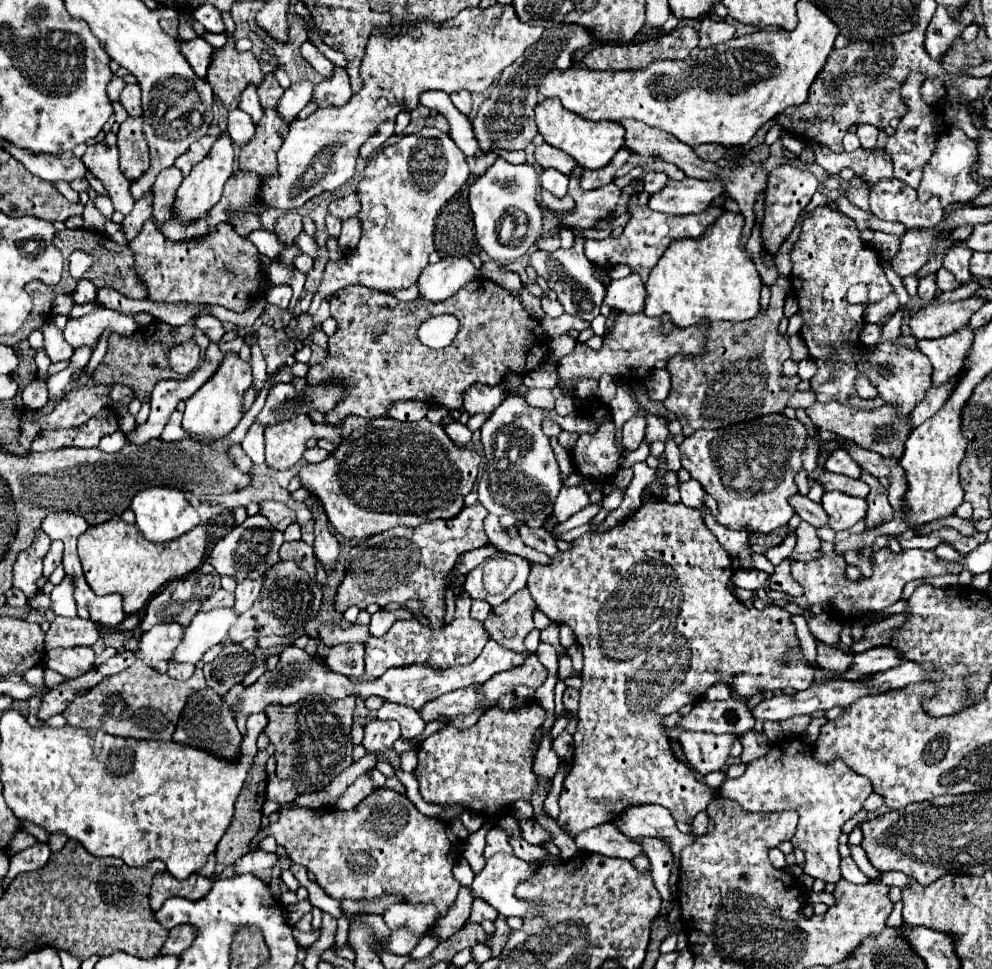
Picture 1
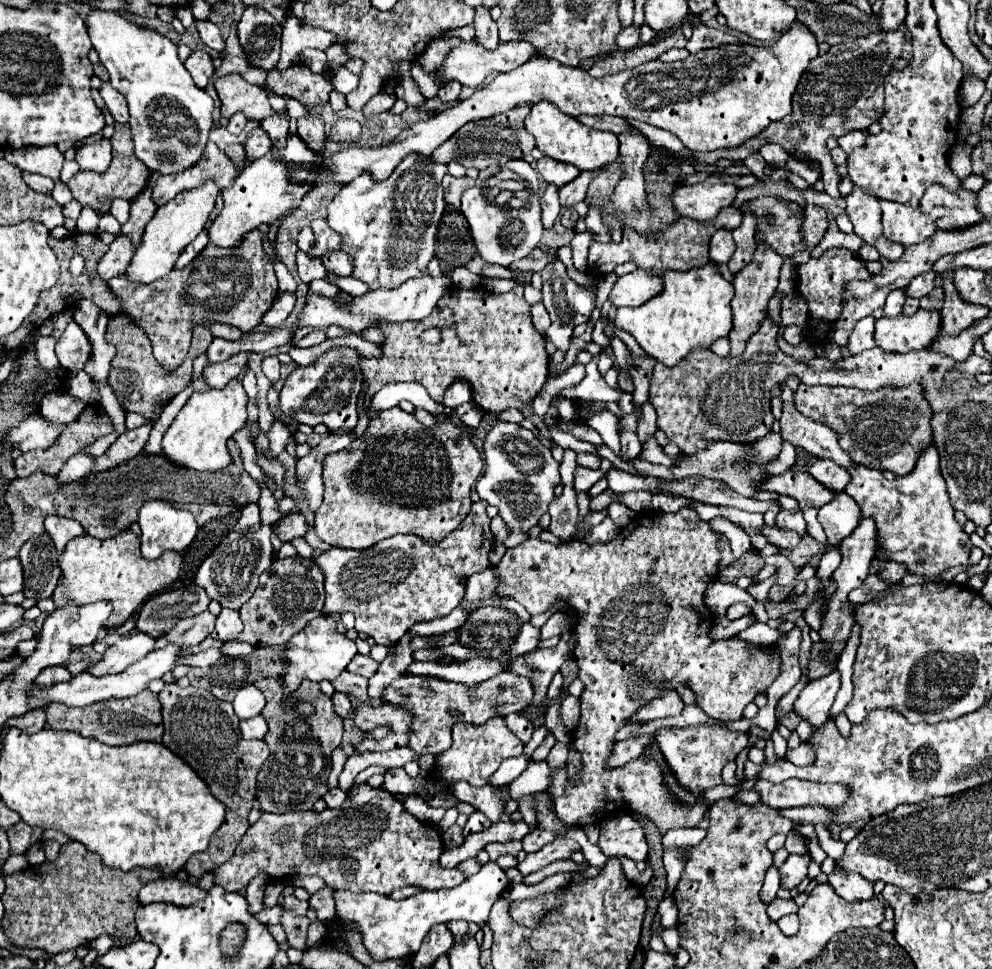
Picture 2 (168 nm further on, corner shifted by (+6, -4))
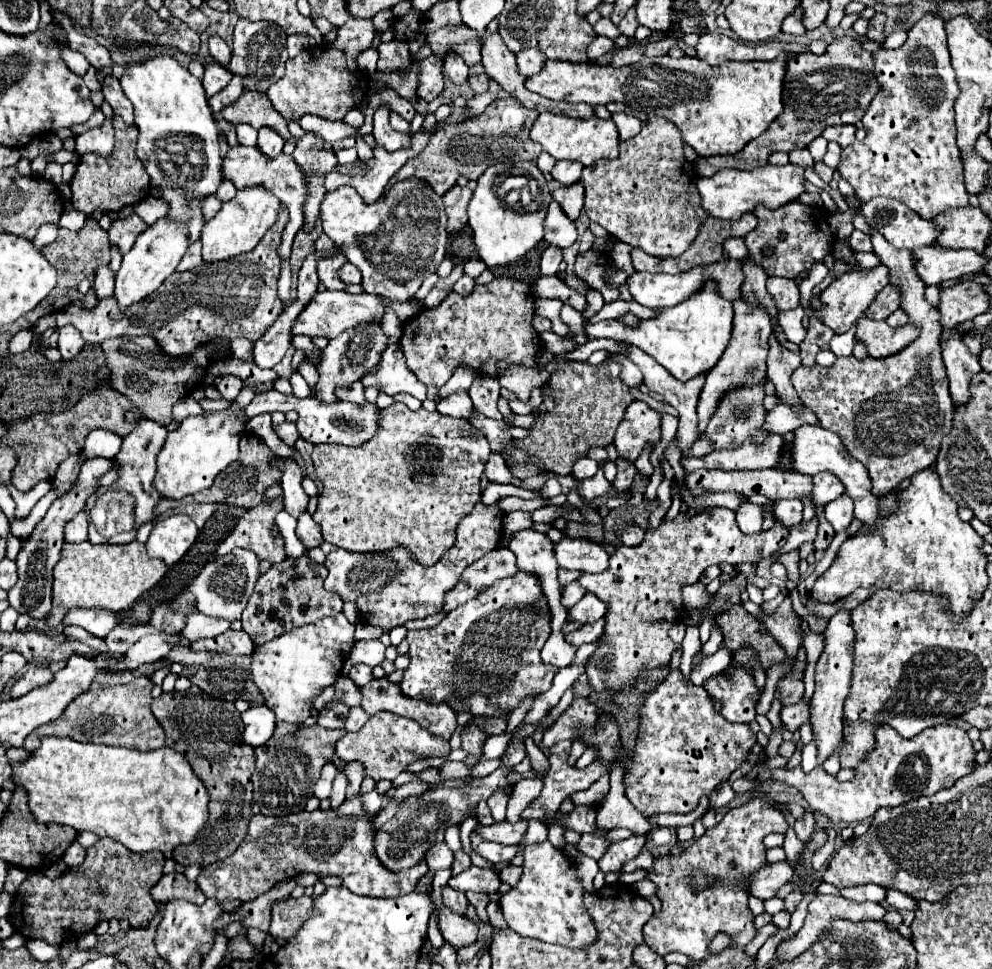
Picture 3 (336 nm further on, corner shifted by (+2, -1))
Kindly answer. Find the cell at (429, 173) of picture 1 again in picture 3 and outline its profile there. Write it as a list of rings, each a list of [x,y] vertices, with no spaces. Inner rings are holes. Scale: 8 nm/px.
[[[418,177],[396,181],[370,205],[352,187],[338,187],[324,197],[320,215],[324,233],[362,271],[366,293],[382,293],[388,299],[406,301],[428,275],[436,273],[446,253],[446,207],[442,197]]]

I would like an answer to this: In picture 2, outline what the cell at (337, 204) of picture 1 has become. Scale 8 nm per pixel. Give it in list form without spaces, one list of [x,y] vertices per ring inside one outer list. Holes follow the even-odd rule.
[[[318,218],[310,224],[314,236],[316,236],[316,242],[314,242],[314,248],[308,250],[308,256],[310,258],[322,258],[324,254],[330,254],[330,252],[336,252],[340,250],[340,236],[336,232],[330,232],[330,226],[326,224],[324,218]]]

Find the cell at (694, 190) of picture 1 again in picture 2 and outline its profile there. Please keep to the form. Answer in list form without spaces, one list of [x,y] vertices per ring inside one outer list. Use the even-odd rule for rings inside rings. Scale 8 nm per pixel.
[[[708,178],[700,184],[678,186],[674,190],[672,204],[680,216],[694,220],[714,220],[722,208],[734,202],[736,192],[738,188],[734,184],[726,184],[720,178]]]

